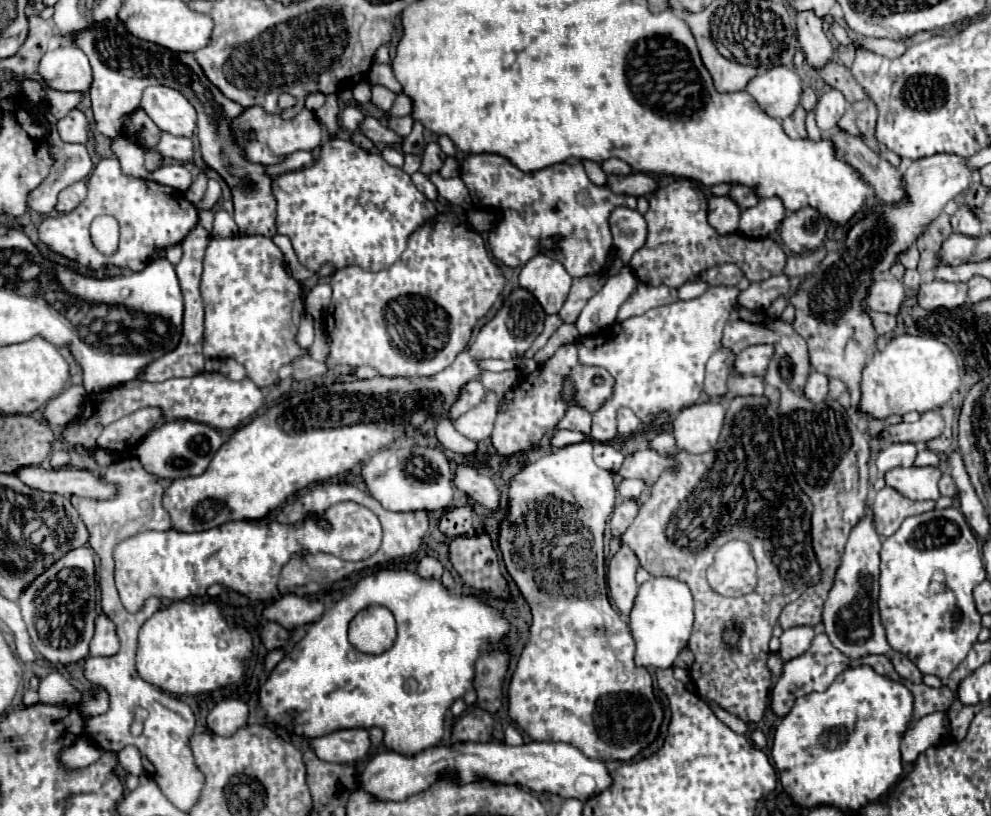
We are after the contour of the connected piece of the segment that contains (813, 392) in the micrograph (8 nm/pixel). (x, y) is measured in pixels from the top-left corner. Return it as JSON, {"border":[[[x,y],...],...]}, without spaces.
{"border":[[[812,371],[810,377],[808,377],[808,383],[806,383],[804,393],[806,393],[806,397],[812,403],[818,403],[818,401],[826,399],[826,393],[828,393],[828,377],[822,375],[822,373]]]}

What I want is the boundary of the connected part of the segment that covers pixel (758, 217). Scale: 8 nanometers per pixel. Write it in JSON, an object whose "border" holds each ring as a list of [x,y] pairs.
{"border":[[[764,197],[758,205],[742,211],[738,231],[746,237],[768,237],[772,235],[782,219],[786,217],[786,209],[778,197]]]}

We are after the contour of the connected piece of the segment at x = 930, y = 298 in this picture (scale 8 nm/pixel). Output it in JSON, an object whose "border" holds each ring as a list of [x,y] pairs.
{"border":[[[930,281],[922,283],[918,291],[918,303],[924,309],[954,309],[966,303],[966,283],[946,283],[946,281]]]}

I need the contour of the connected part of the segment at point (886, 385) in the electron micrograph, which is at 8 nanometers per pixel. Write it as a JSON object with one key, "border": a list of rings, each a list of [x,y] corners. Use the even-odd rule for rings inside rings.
{"border":[[[900,335],[894,337],[884,351],[878,351],[870,363],[866,363],[862,373],[862,411],[876,419],[886,419],[888,415],[906,415],[910,411],[930,411],[948,403],[950,395],[960,387],[960,367],[954,351],[934,337]]]}

